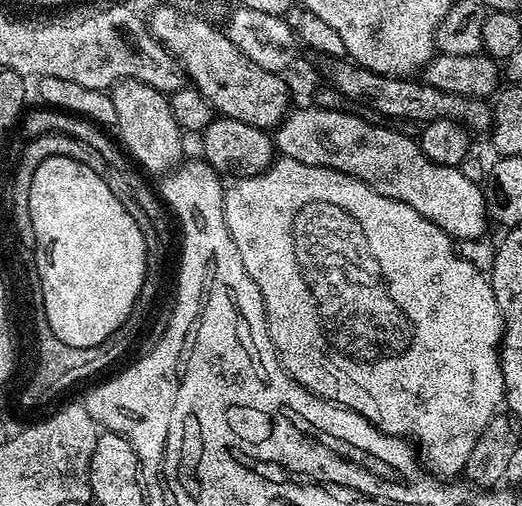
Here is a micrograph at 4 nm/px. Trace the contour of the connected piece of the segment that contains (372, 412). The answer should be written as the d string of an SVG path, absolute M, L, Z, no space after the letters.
M277 157L267 170L263 170L260 174L255 174L249 178L241 178L233 181L227 187L224 195L224 215L226 216L226 228L230 228L230 236L234 240L234 248L238 248L238 256L242 256L242 268L250 276L250 280L254 280L254 284L258 284L258 292L262 292L262 300L264 301L264 315L268 317L268 335L276 349L276 355L284 370L291 376L299 386L304 386L311 394L316 394L320 398L324 398L327 402L335 402L349 410L358 410L363 412L363 416L367 422L379 428L381 434L392 434L396 438L414 441L420 445L420 454L424 457L424 462L443 480L452 480L457 476L465 473L467 460L474 449L474 444L479 442L483 430L490 424L492 418L496 417L501 409L502 403L505 401L504 381L502 380L502 368L500 367L500 343L504 340L504 317L498 308L498 300L494 296L494 288L492 287L489 275L483 270L474 268L474 264L470 264L470 260L462 260L457 243L442 228L438 228L438 224L434 224L430 220L426 220L426 216L422 216L418 212L414 212L414 208L410 208L410 204L402 204L398 200L390 200L386 196L382 196L378 192L374 192L374 188L370 188L362 180L358 180L349 174L343 174L337 170L331 170L325 166L311 166L310 164L302 164L293 158Z

